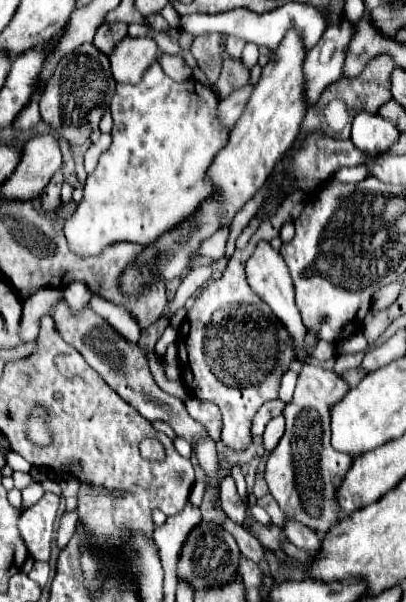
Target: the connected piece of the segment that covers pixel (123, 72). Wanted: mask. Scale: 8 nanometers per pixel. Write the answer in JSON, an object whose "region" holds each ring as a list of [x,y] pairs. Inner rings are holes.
{"region":[[[123,38],[109,52],[113,78],[123,84],[137,84],[145,68],[157,60],[157,44],[153,38]]]}

